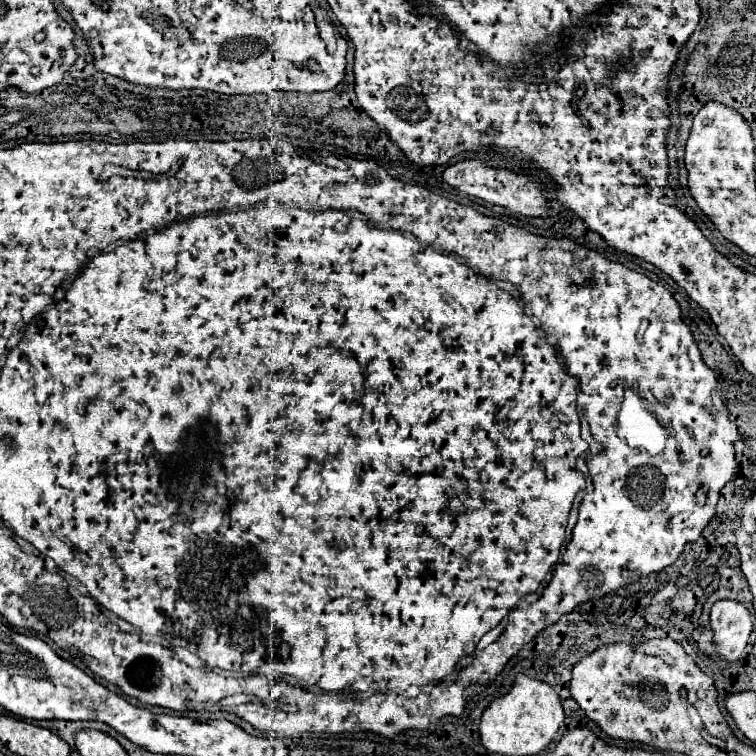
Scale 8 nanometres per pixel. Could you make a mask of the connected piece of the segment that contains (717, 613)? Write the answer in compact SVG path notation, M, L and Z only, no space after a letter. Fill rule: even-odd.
M720 600L712 606L710 624L718 654L726 660L736 660L744 652L752 634L752 620L748 608L736 600Z

